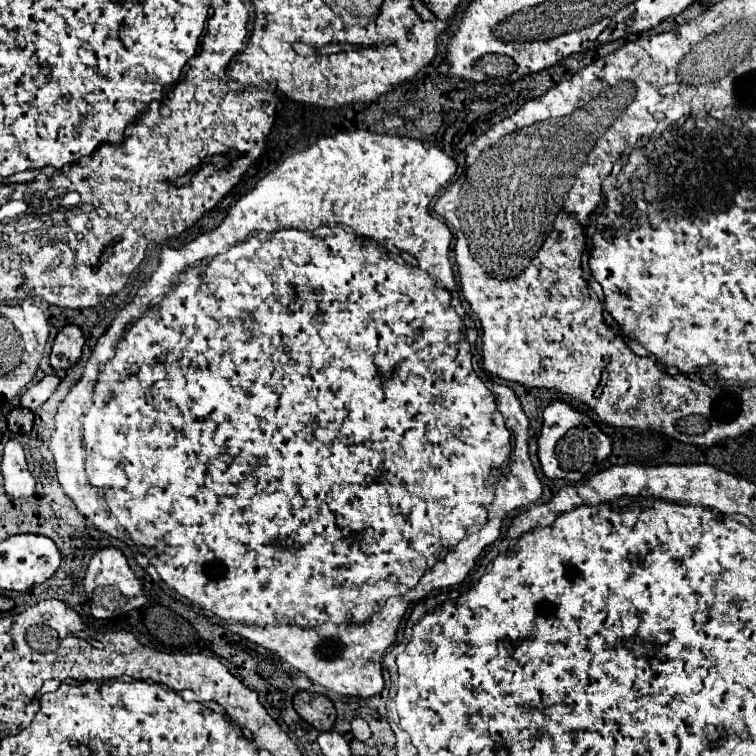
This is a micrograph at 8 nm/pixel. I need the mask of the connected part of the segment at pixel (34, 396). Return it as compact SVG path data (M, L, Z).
M50 374L50 376L44 376L40 382L32 384L24 394L22 394L22 406L28 408L28 410L36 410L40 404L44 404L52 394L54 390L58 388L60 384L60 378L56 374Z

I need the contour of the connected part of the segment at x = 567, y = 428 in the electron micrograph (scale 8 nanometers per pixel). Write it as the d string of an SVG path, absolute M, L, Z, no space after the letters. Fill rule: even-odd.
M552 402L544 410L544 426L538 436L538 460L548 478L578 482L586 478L612 452L612 440L584 414L566 402Z

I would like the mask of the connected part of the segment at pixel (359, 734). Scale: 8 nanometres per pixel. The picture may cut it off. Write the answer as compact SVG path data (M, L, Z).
M354 718L352 720L352 734L354 734L356 740L366 742L370 738L370 728L368 728L368 724L362 718Z

